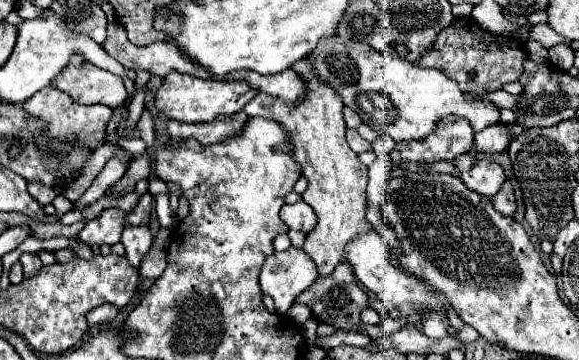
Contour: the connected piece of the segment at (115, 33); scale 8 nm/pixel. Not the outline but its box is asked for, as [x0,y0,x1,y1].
[103,23,209,79]

